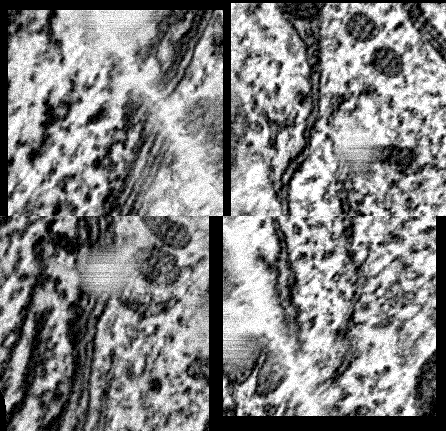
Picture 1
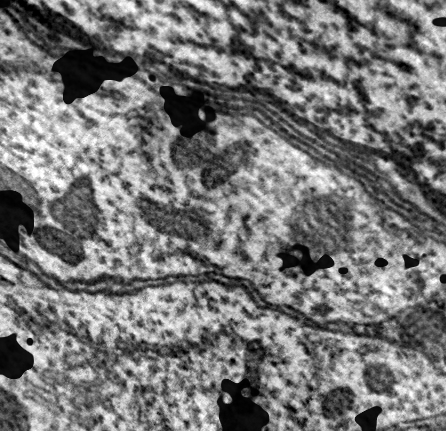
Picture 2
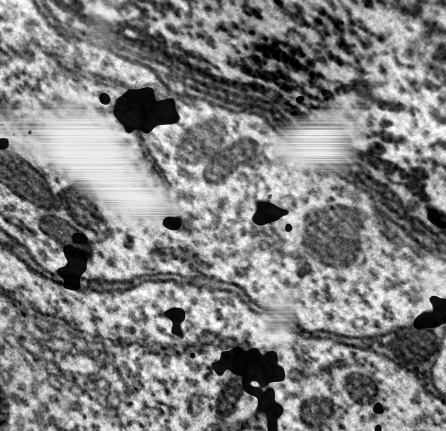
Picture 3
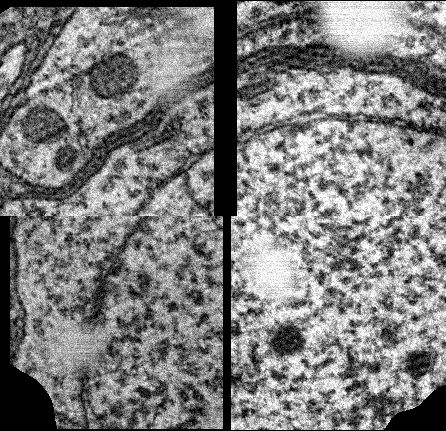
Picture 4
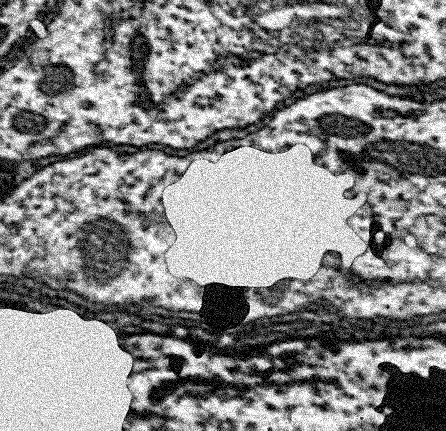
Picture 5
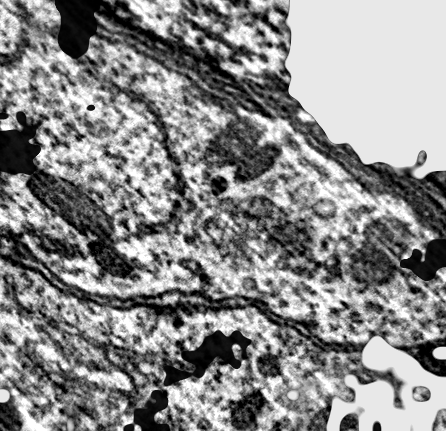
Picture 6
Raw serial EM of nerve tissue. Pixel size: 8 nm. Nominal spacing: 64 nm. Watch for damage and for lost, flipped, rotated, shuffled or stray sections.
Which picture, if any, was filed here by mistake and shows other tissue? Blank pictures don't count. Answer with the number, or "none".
4

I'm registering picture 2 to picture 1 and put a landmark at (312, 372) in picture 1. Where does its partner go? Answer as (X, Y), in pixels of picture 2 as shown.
(29, 288)

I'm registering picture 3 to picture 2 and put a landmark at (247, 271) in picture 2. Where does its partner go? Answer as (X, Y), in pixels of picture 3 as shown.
(242, 273)

